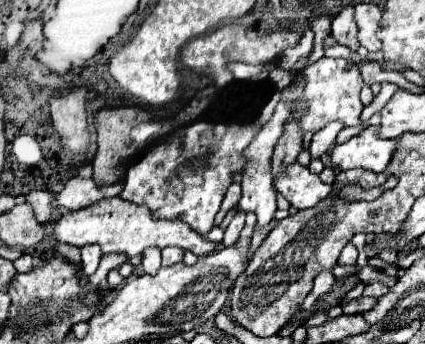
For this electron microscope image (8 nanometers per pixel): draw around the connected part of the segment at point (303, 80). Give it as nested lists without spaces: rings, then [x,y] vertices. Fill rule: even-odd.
[[[321,57],[319,61],[315,61],[313,65],[305,67],[305,71],[299,73],[299,77],[281,91],[279,99],[285,101],[285,105],[291,109],[291,115],[287,117],[285,125],[289,125],[291,121],[295,121],[301,129],[301,133],[317,133],[319,129],[323,129],[327,123],[331,121],[339,121],[343,125],[359,125],[359,117],[363,111],[363,103],[359,99],[359,91],[363,87],[363,77],[359,67],[349,61],[349,59],[333,59],[333,57]],[[301,89],[301,97],[299,99],[291,99],[291,95]]]

